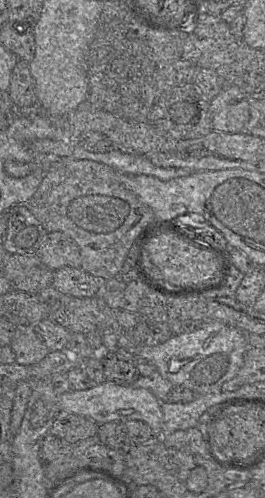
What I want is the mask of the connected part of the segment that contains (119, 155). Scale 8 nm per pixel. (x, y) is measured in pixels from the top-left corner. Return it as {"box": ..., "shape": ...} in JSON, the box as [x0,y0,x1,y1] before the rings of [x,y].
{"box":[72,145,197,181],"shape":[[[77,145],[72,157],[78,160],[102,163],[122,173],[154,176],[163,181],[188,176],[192,172],[197,172],[186,168],[157,166],[144,156],[124,153],[114,148],[108,152],[91,152]]]}

